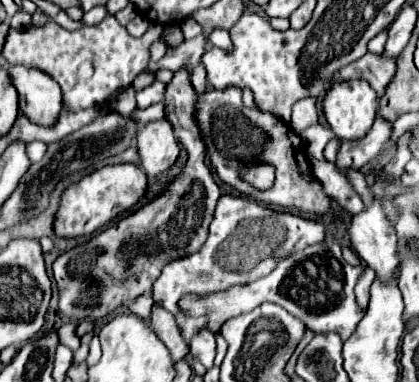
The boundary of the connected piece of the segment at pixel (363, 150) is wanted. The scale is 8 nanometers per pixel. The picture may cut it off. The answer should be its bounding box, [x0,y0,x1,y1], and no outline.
[336,116,392,170]

